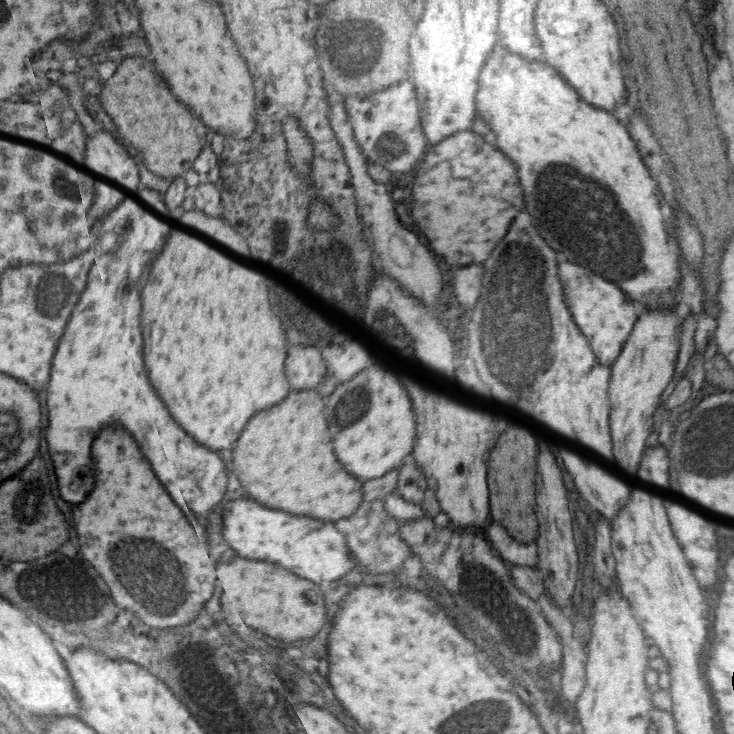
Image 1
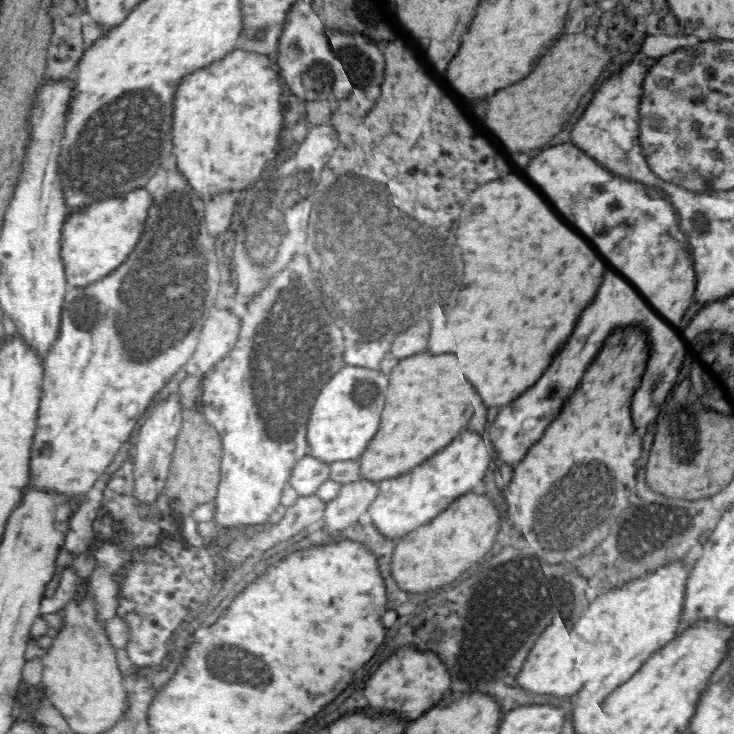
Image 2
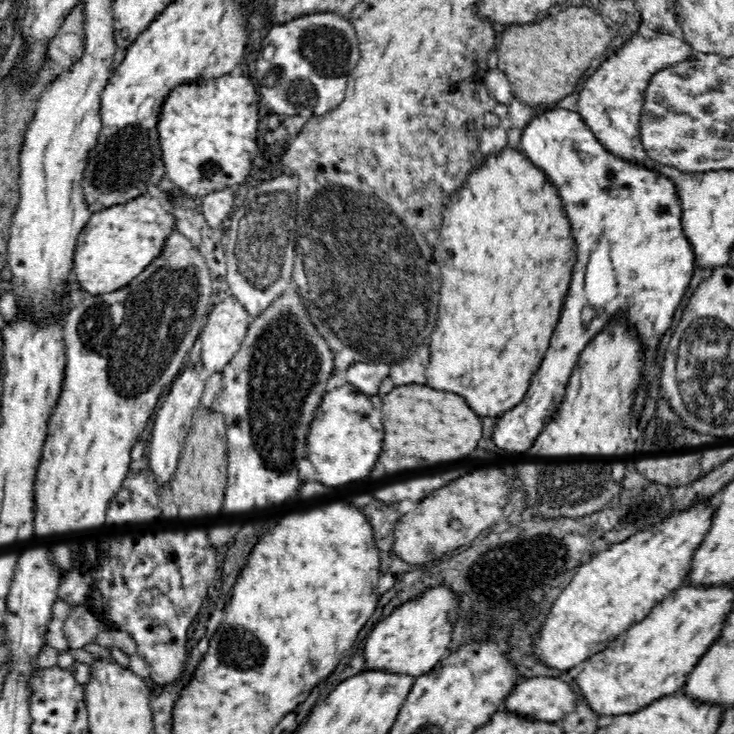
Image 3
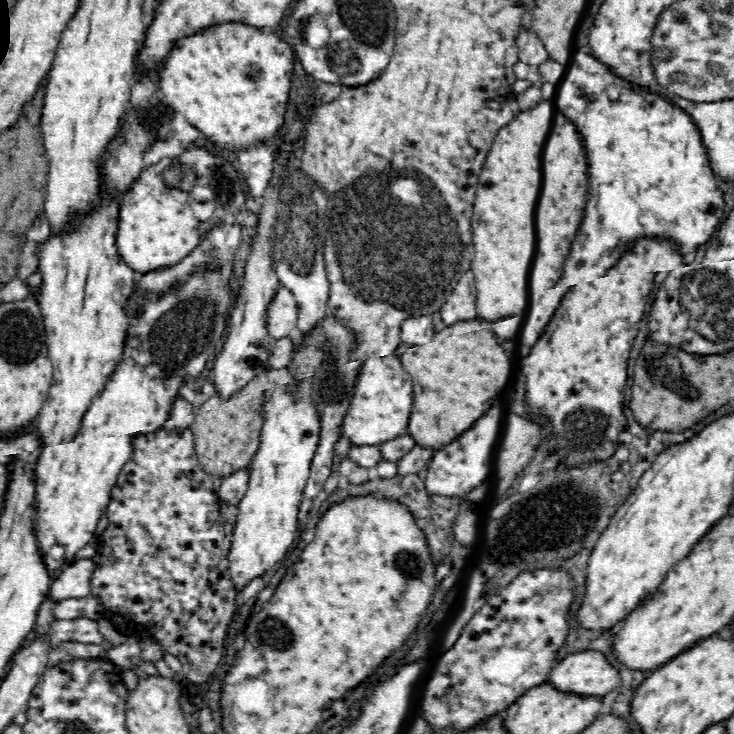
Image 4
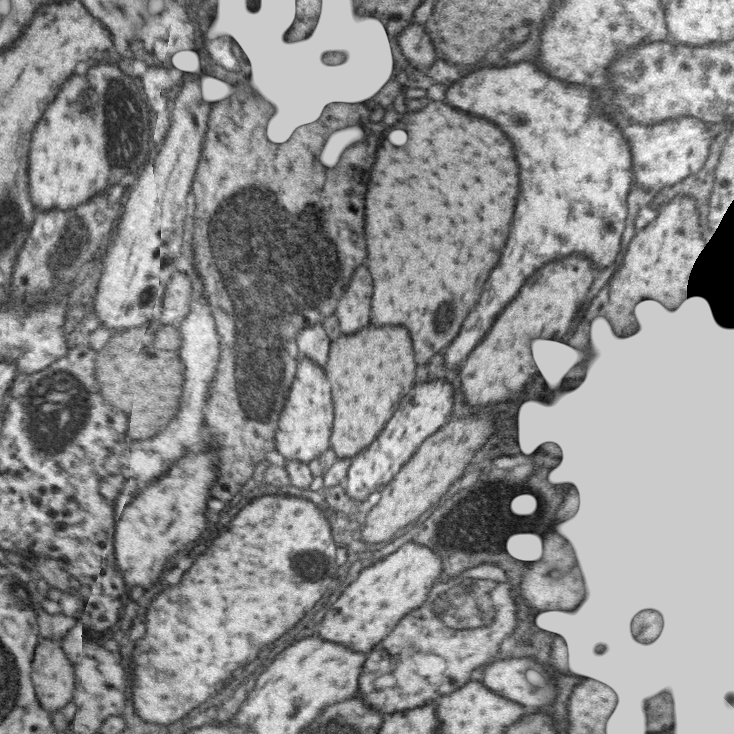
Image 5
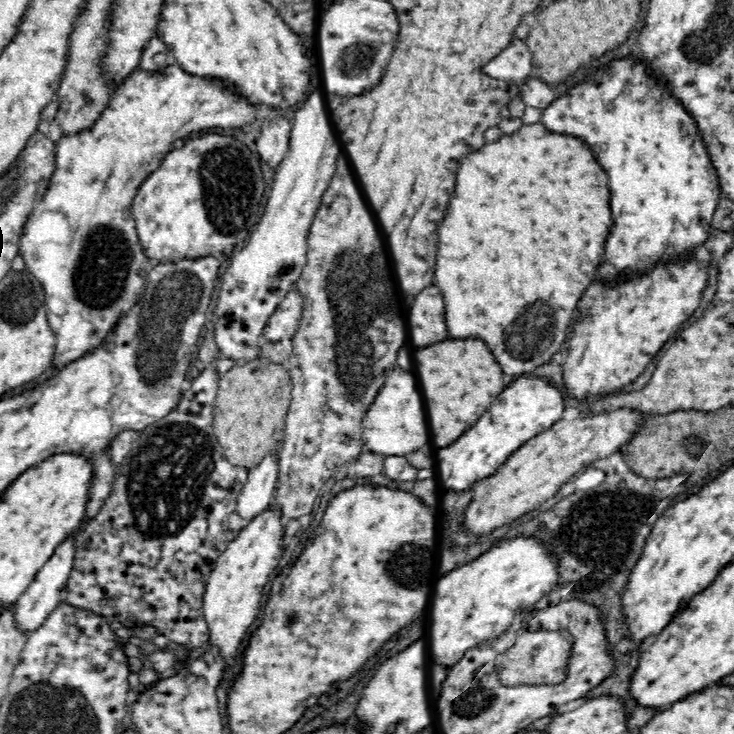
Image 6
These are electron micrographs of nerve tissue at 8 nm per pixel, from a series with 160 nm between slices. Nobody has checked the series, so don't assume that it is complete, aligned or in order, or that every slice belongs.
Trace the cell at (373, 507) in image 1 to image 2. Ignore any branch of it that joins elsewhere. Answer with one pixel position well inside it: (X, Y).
(354, 498)

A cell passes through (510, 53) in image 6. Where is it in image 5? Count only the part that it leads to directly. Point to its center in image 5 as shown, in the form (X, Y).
(413, 43)

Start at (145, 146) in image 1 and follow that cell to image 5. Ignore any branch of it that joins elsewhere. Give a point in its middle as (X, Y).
(471, 13)

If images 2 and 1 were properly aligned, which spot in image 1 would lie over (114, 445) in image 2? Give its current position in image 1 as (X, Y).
(583, 475)

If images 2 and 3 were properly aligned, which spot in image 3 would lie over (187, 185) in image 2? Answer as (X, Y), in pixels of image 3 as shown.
(190, 200)

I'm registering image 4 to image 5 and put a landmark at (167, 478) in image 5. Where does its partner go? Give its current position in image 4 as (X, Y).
(256, 495)

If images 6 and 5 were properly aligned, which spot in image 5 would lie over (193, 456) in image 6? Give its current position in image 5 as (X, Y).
(75, 396)

